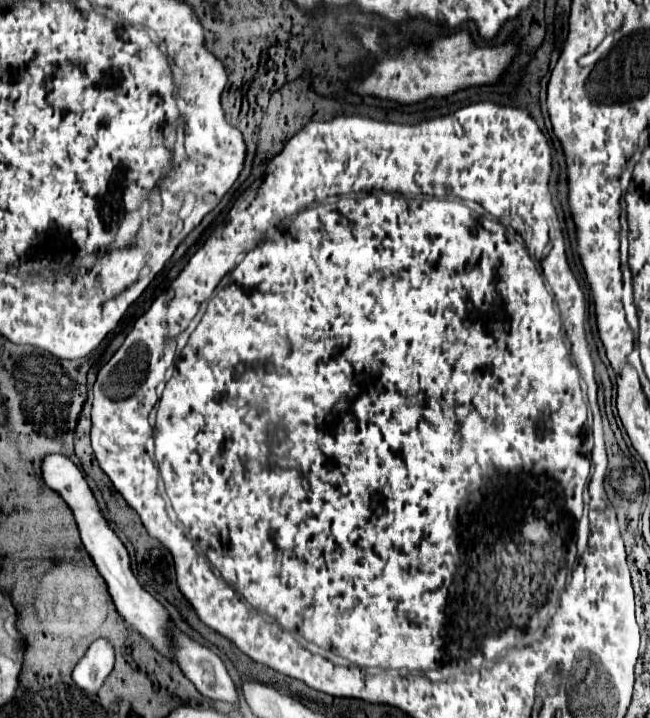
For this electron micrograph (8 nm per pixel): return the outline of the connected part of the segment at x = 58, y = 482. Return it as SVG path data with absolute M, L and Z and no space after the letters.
M48 454L44 460L42 460L42 478L46 482L48 488L52 488L54 492L58 492L64 502L70 506L70 510L74 512L74 518L76 518L76 524L78 524L78 530L80 530L80 538L82 538L82 544L84 548L88 550L88 554L92 556L98 572L102 574L102 578L106 580L108 584L108 590L110 590L110 596L116 604L116 610L118 614L136 630L140 632L146 640L150 640L150 644L164 656L172 658L172 652L170 652L170 638L168 638L168 630L166 630L166 624L168 624L168 612L166 608L150 594L146 592L140 582L136 580L132 568L130 568L130 558L128 558L128 552L122 544L122 540L116 536L116 532L110 528L108 520L102 516L102 510L84 478L84 472L66 456L62 454Z

